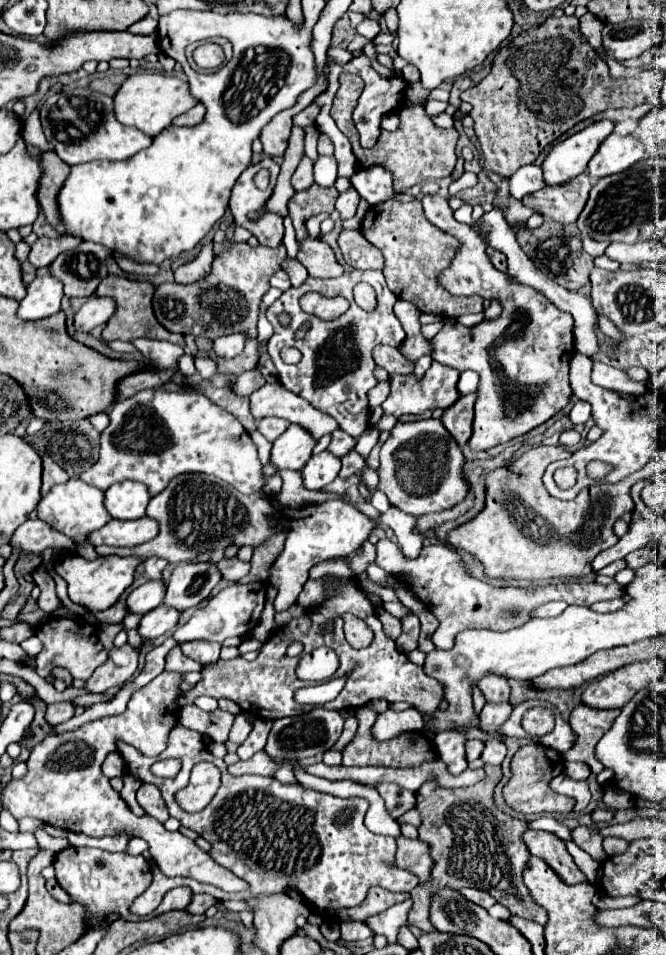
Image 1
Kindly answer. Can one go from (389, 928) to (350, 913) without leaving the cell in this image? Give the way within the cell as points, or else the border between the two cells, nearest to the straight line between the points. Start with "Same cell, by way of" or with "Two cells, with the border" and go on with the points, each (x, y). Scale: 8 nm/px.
Two cells, with the border (365, 921), (366, 918), (380, 914), (380, 912), (388, 910), (394, 904), (399, 904), (409, 899)

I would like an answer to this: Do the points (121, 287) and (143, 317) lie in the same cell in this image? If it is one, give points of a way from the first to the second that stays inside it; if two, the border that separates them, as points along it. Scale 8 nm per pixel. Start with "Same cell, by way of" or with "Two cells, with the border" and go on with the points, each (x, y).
Same cell, by way of (134, 300)

